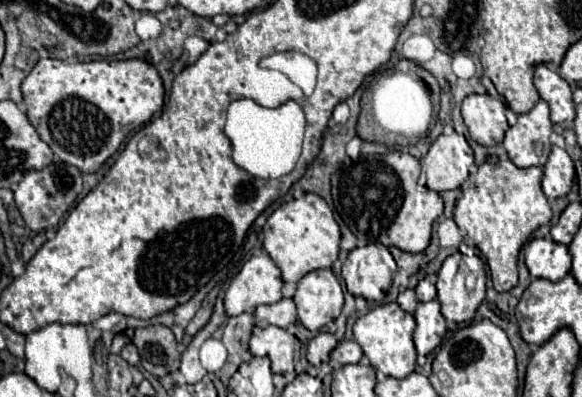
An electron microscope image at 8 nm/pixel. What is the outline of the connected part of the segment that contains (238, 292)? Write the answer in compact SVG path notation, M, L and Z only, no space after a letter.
M266 253L254 255L232 279L224 295L224 309L228 315L254 313L262 303L278 303L282 299L282 285L284 281L274 261Z

